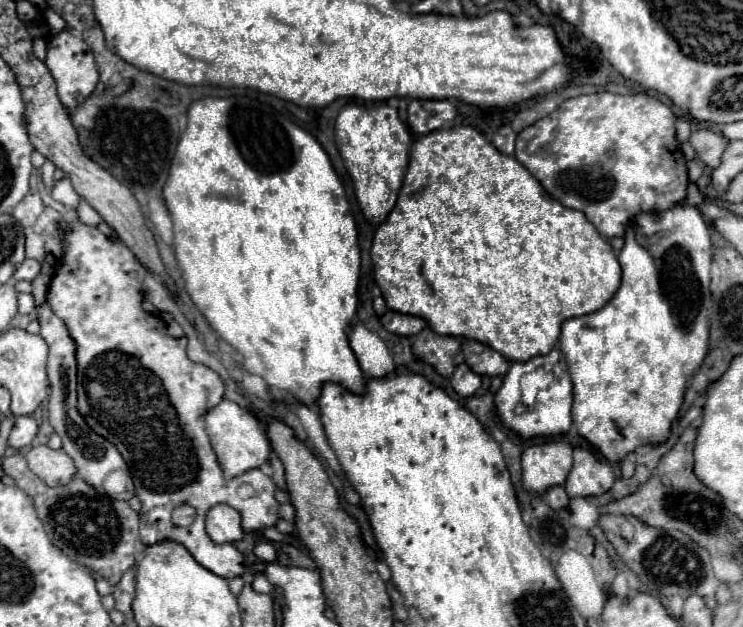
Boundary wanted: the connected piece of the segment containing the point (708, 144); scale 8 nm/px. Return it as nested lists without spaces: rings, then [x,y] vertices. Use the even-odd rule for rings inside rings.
[[[697,129],[697,131],[691,133],[689,143],[693,145],[699,159],[707,167],[717,167],[719,161],[721,161],[721,153],[727,145],[727,139],[719,133],[713,133],[711,129]]]

